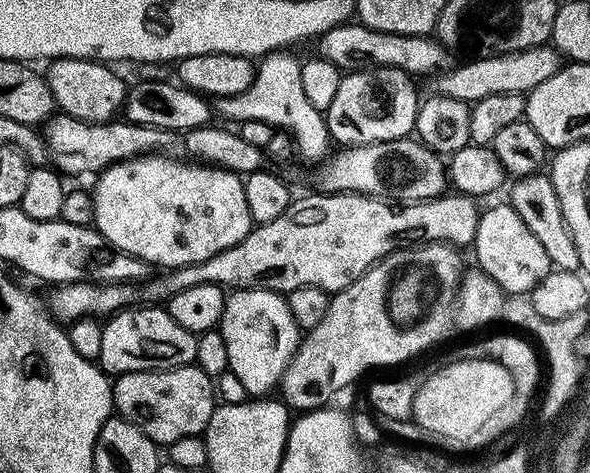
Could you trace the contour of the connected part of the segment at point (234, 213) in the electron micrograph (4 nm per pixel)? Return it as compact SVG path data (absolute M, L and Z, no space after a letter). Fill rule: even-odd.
M150 153L144 157L132 157L118 165L108 165L96 174L93 194L93 225L101 237L121 253L148 261L154 267L172 271L184 265L194 265L227 251L249 234L254 223L247 211L247 195L243 193L245 182L242 174L221 169L218 165L194 163L173 155Z

